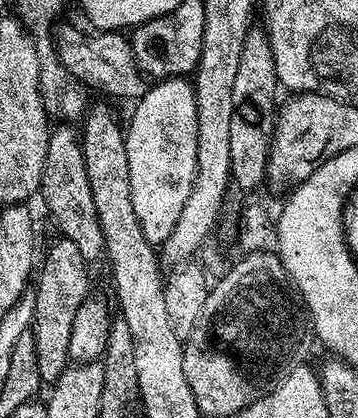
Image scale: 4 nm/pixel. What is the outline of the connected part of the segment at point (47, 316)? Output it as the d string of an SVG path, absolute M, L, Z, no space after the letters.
M63 237L44 255L44 264L39 264L38 274L34 279L34 317L31 332L34 345L38 349L38 373L44 385L55 383L56 378L69 366L68 350L70 349L70 329L74 326L74 313L89 298L88 271L90 264L82 257L81 250L74 241Z

